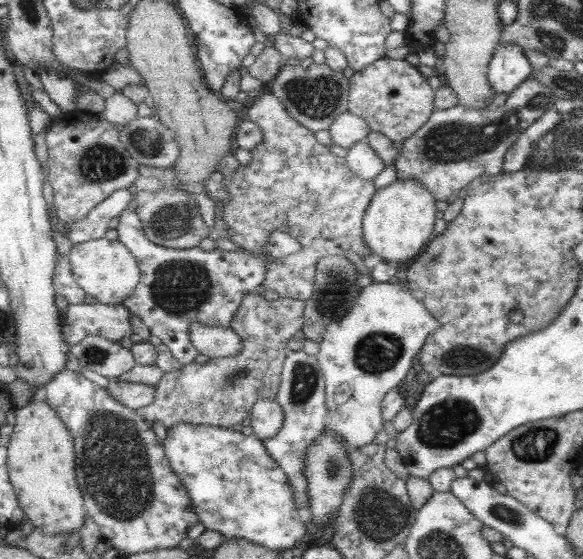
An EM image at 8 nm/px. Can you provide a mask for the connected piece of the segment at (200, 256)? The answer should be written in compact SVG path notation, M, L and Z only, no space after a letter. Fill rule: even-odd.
M126 209L119 216L116 229L119 241L135 255L143 275L140 285L122 304L137 315L151 335L168 346L183 365L192 364L199 353L192 343L192 326L231 327L244 300L263 290L268 266L288 258L288 255L300 254L302 250L298 238L281 230L273 230L265 252L257 254L253 251L256 255L219 248L204 251L199 247L178 250L160 246L147 237L139 214L132 209Z

